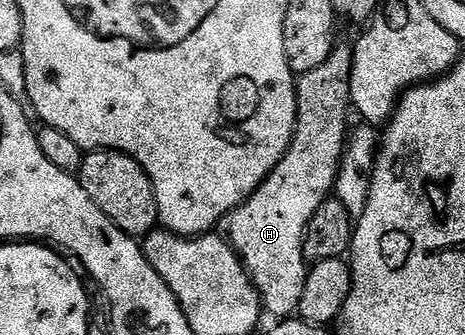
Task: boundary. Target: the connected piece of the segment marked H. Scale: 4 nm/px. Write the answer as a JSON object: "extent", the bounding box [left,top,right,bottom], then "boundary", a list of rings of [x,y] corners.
{"extent":[224,46,353,316],"boundary":[[[335,46],[328,61],[324,61],[324,65],[312,69],[312,73],[297,76],[298,120],[294,126],[290,147],[276,165],[276,169],[272,169],[268,178],[237,209],[230,212],[224,223],[228,242],[234,252],[242,258],[242,264],[250,275],[251,283],[262,296],[262,306],[267,316],[293,316],[304,297],[308,263],[303,258],[302,245],[313,214],[320,209],[323,202],[331,198],[338,168],[342,166],[342,150],[346,147],[348,134],[346,111],[348,112],[350,107],[350,70],[353,56],[353,50],[349,46]]]}

